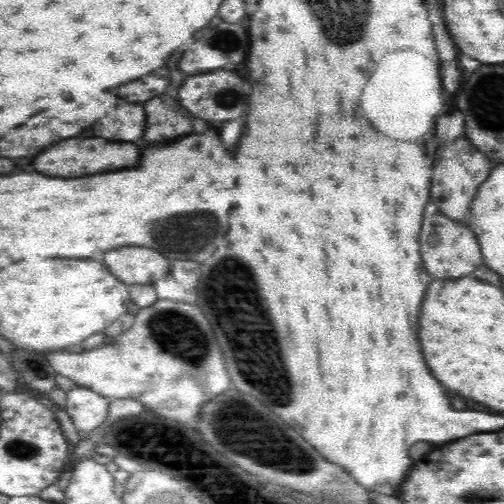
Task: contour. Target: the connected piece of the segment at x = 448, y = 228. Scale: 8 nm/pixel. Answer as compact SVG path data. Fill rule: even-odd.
M439 211L424 218L420 232L420 254L425 270L432 278L468 277L483 264L480 245L475 234L469 229L467 221L452 221Z

